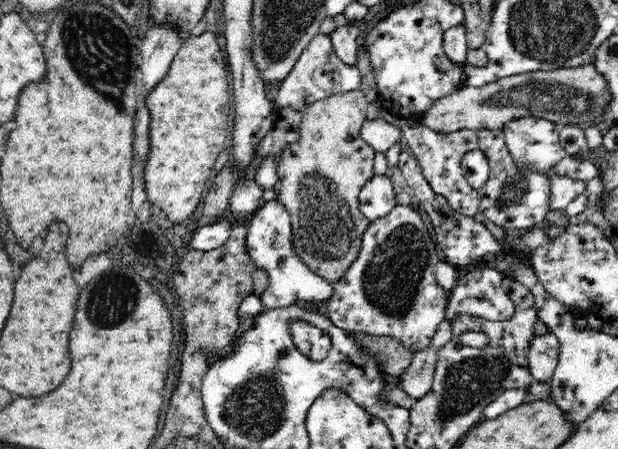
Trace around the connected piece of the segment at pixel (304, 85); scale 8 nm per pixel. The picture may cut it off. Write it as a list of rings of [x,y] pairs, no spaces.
[[[320,33],[302,51],[288,77],[284,79],[280,91],[276,93],[273,105],[276,111],[294,110],[303,113],[313,102],[331,97],[332,95],[354,92],[361,87],[360,71],[354,65],[346,65],[335,54],[330,36]]]

